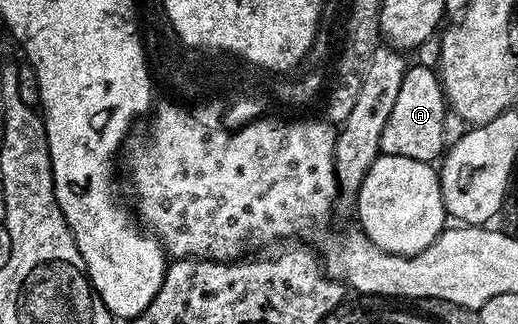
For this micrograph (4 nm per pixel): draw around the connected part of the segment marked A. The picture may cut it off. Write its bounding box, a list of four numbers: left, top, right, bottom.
[381,64,448,163]

